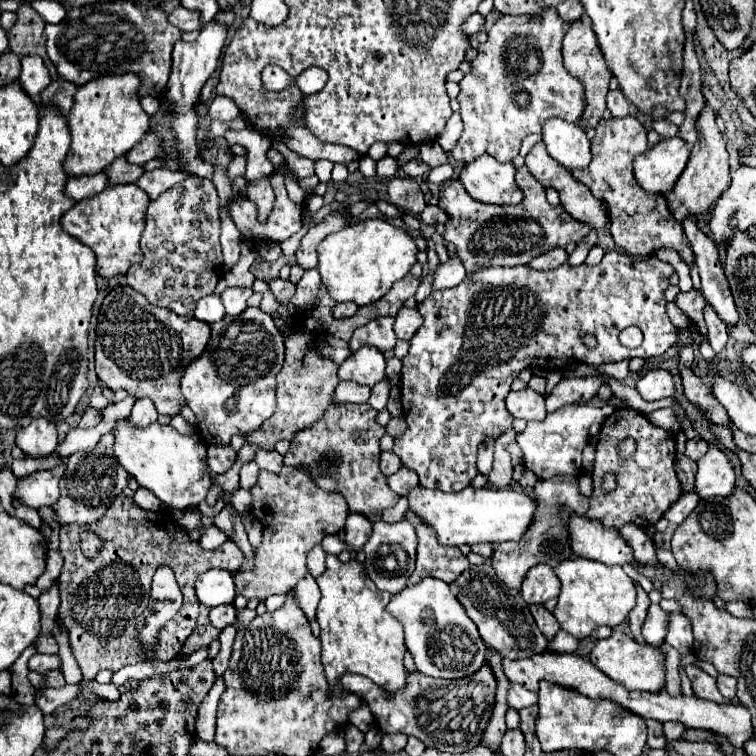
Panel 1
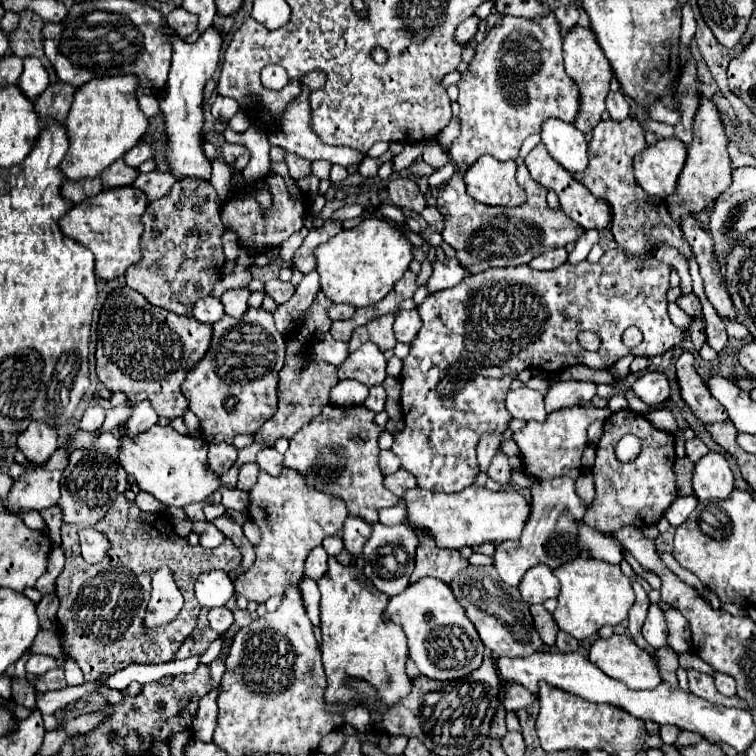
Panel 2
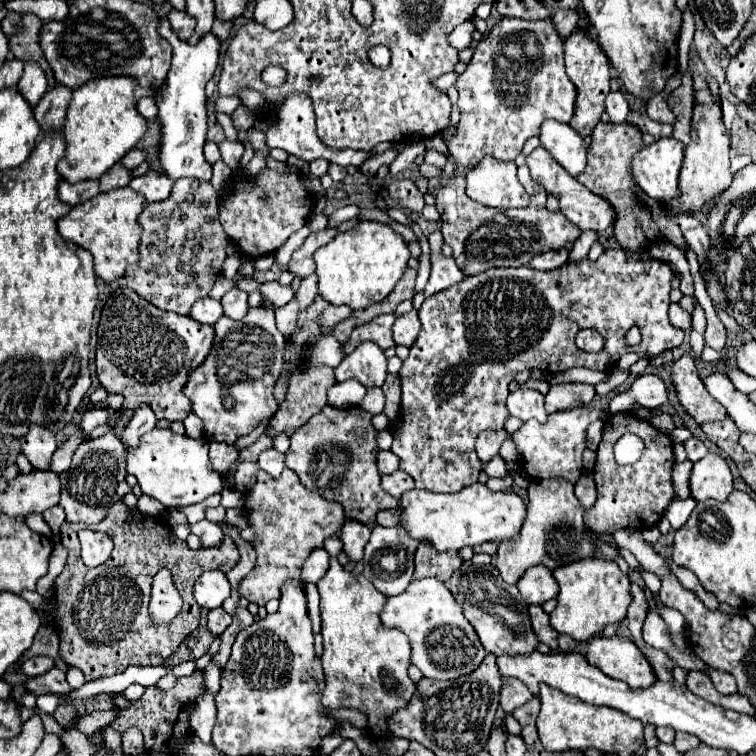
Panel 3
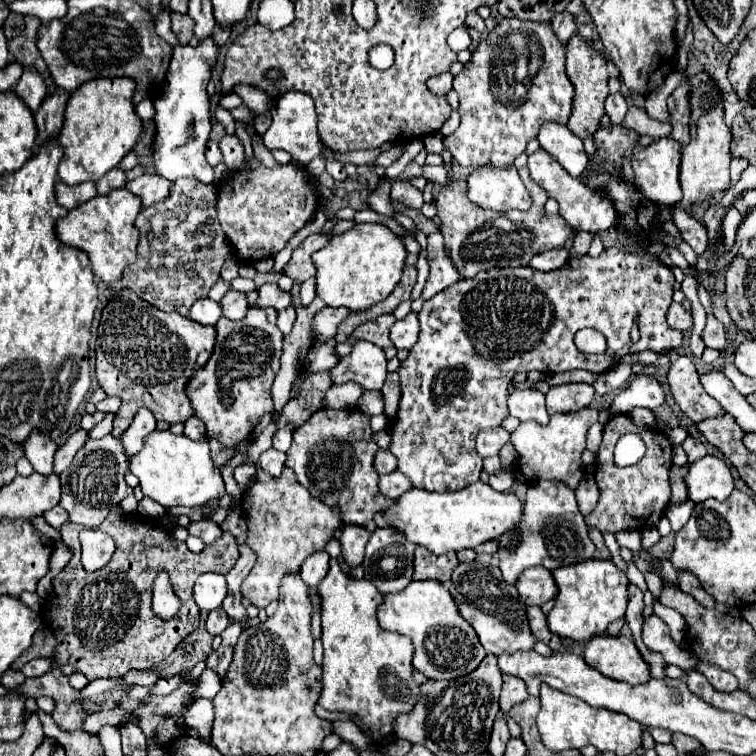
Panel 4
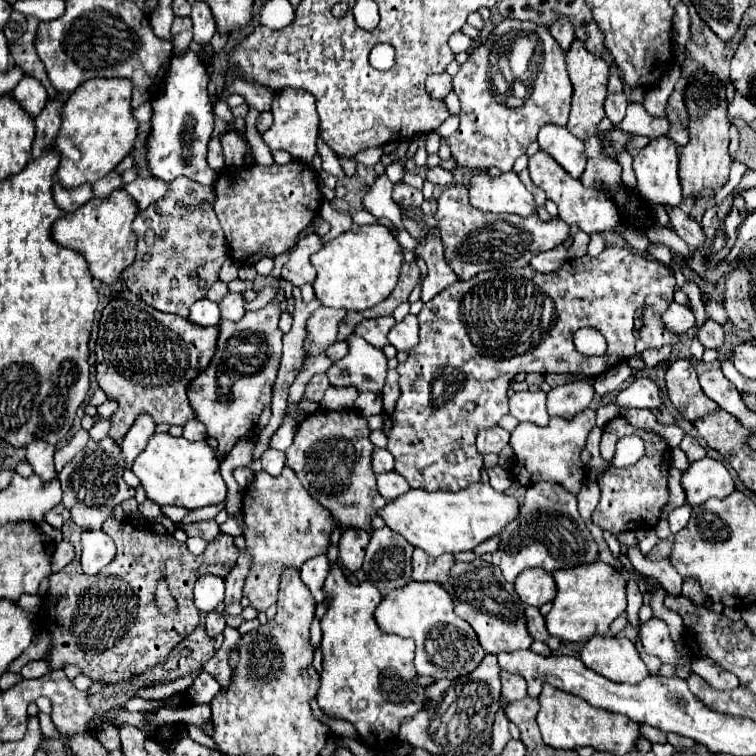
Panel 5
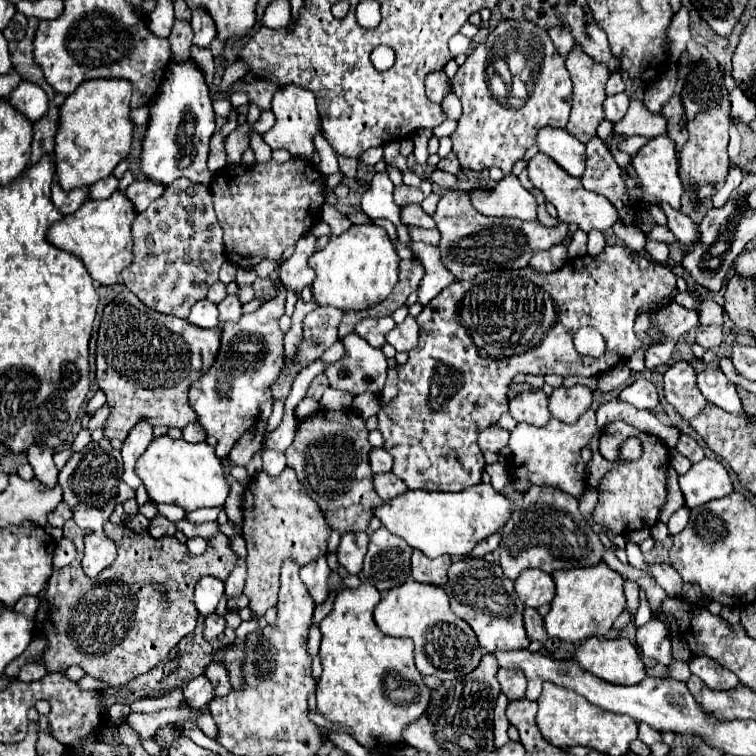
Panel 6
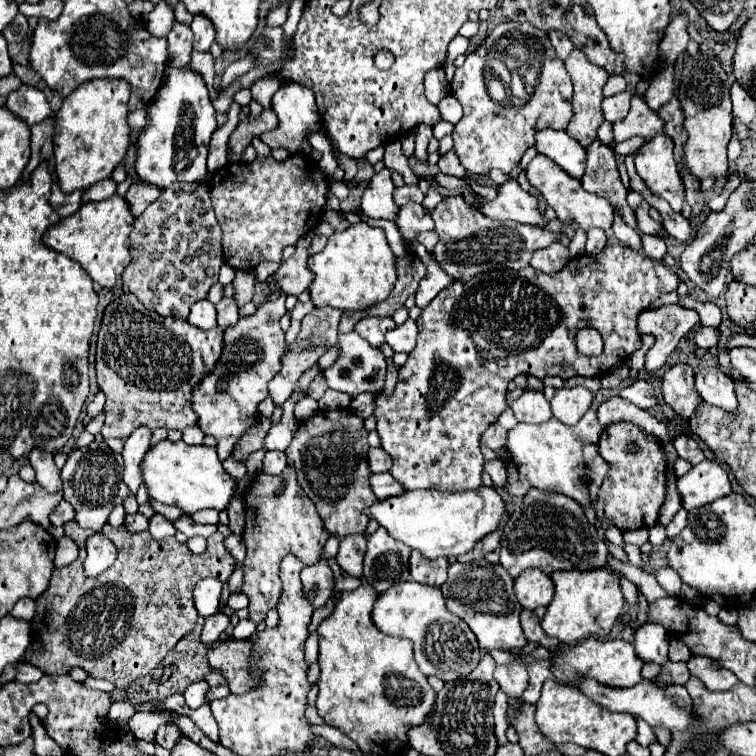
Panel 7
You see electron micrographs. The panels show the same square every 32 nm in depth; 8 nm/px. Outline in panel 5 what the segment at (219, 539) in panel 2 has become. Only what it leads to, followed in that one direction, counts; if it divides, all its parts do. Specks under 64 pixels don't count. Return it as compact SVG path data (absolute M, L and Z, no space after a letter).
M214 520L194 522L194 524L186 524L182 528L186 530L188 536L202 536L206 542L212 542L220 534L220 528L218 528L218 524Z

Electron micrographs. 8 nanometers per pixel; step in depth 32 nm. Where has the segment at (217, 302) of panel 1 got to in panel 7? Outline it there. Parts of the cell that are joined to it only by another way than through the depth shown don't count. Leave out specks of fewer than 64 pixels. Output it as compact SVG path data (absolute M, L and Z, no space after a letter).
M200 300L192 306L190 310L190 316L188 316L188 322L196 328L202 328L202 330L210 330L210 328L216 328L216 308L210 300Z

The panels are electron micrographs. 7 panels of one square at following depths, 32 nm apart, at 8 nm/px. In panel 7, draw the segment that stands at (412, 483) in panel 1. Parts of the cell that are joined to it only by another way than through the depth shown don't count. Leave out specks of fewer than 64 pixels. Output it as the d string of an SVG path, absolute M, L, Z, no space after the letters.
M384 472L384 474L372 474L370 484L372 484L374 494L376 494L380 500L386 500L386 498L390 498L390 496L398 496L400 492L406 490L396 478L392 478L390 472Z

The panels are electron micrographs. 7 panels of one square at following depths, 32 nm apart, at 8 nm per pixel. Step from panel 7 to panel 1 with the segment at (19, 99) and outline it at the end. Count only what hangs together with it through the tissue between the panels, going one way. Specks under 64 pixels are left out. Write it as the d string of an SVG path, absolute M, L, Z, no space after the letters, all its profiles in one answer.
M36 54L22 56L22 72L20 72L18 80L30 96L40 94L50 84L50 76L48 76L48 70L46 70L42 58Z

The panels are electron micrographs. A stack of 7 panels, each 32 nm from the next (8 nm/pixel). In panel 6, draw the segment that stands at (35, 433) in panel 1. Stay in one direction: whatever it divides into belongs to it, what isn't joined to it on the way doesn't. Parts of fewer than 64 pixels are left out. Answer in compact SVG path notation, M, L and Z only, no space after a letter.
M32 444L26 450L26 454L28 454L30 466L34 468L36 478L40 478L44 486L52 488L56 484L56 480L58 480L58 470L56 470L54 460L52 460L54 450L50 446L46 446L46 444Z

